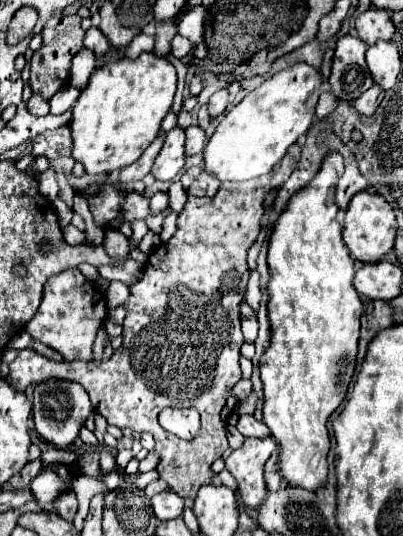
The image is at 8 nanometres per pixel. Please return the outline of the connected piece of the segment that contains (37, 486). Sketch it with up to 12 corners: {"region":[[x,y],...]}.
{"region":[[47,468],[31,482],[35,500],[51,504],[69,484]]}

